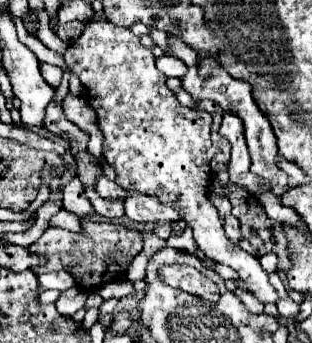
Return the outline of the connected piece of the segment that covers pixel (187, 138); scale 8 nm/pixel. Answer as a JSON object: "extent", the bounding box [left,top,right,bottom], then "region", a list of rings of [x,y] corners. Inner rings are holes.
{"extent":[64,20,278,304],"region":[[[92,20],[80,38],[70,42],[64,60],[84,84],[88,104],[98,114],[98,126],[104,134],[104,160],[116,170],[116,184],[128,192],[156,196],[162,204],[174,206],[192,228],[198,248],[210,260],[234,268],[258,302],[276,304],[278,292],[268,282],[258,258],[232,244],[208,200],[210,160],[218,152],[210,142],[212,116],[204,110],[184,108],[176,100],[166,86],[166,76],[154,66],[152,50],[142,46],[140,38],[128,28]]]}

